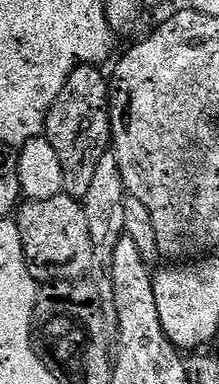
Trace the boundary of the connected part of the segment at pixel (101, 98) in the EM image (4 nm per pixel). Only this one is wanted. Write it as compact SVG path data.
M79 65L65 81L57 101L47 114L45 137L61 161L64 192L83 197L92 184L93 175L103 155L111 147L111 112L109 110L109 79L95 65Z

